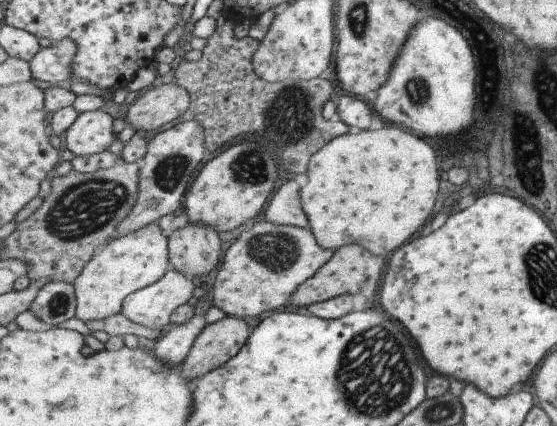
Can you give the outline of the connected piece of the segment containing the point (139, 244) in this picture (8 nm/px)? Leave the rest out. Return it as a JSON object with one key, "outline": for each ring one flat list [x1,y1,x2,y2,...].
{"outline":[[153,222,141,230,109,240,95,252,74,283,78,299,76,318,86,323,121,314,123,302,131,294,157,283,171,269,170,240,161,230]]}

